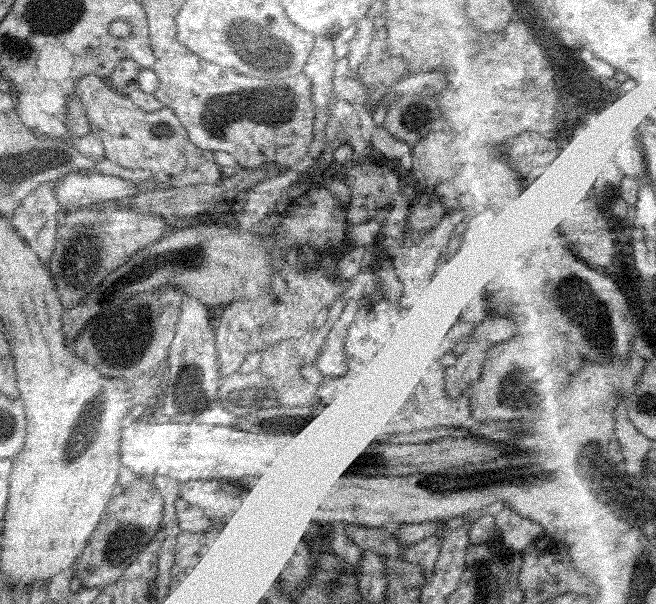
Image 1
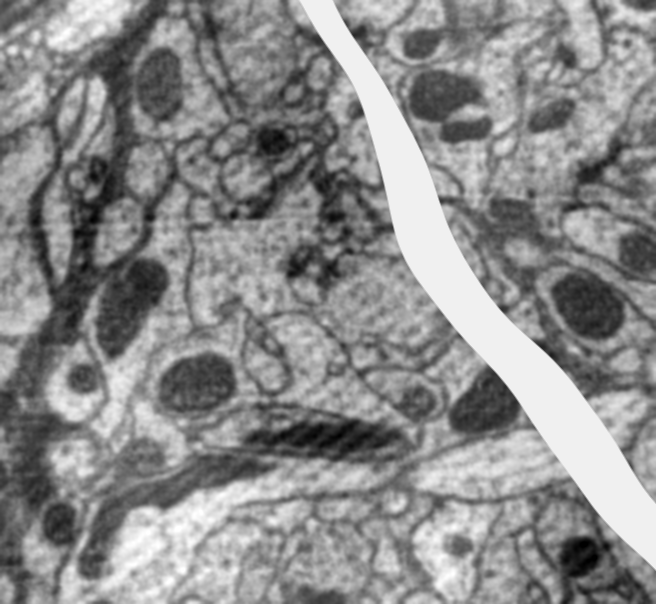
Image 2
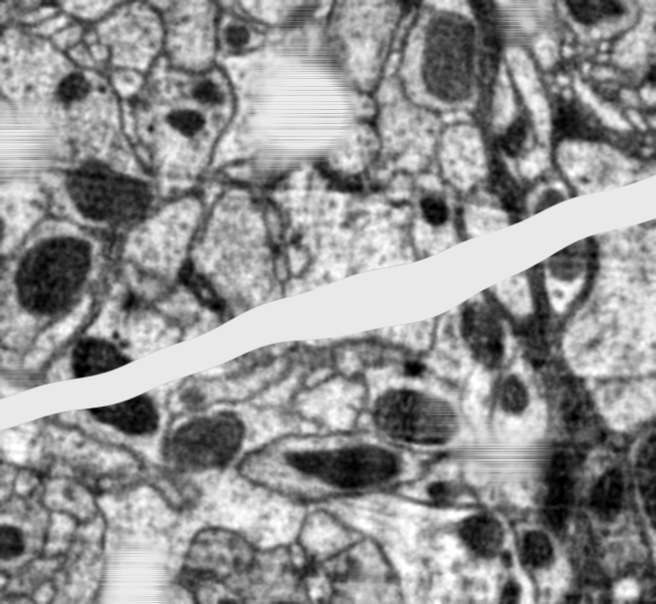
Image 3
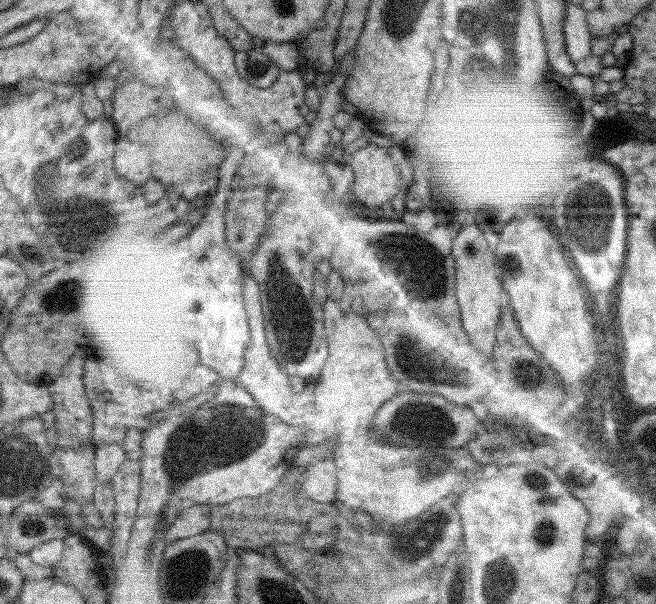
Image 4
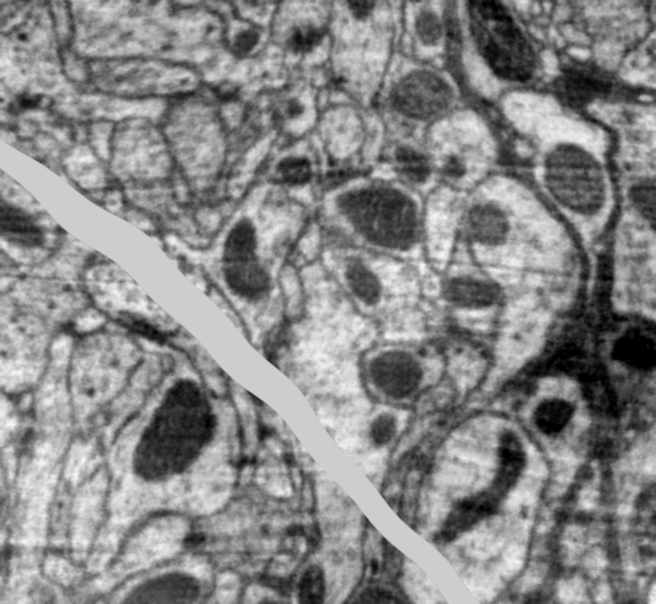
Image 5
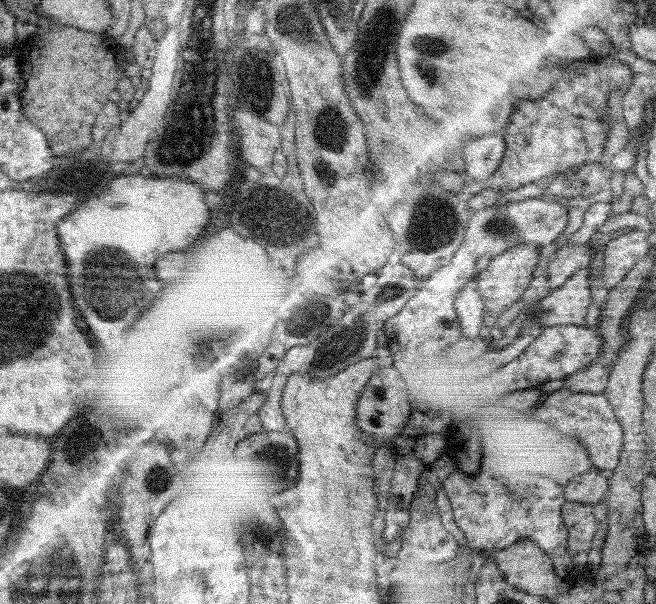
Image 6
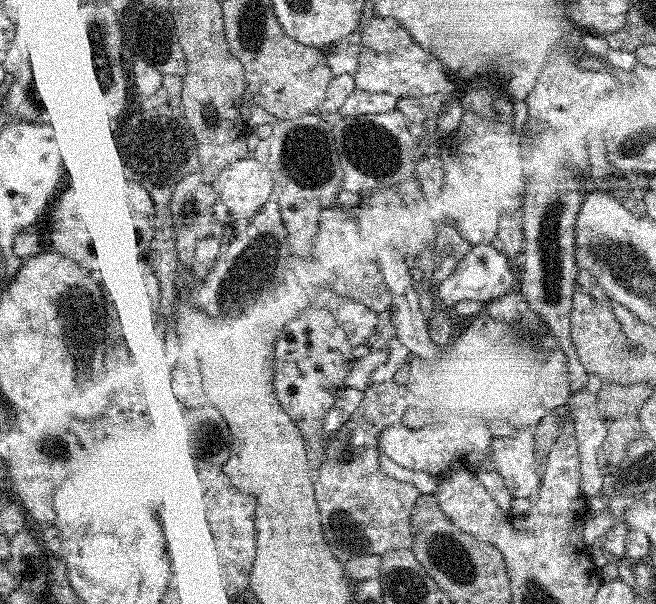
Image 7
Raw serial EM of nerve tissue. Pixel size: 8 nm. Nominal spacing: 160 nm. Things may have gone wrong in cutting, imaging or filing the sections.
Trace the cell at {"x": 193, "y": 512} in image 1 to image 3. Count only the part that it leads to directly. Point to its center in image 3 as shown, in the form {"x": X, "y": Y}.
{"x": 64, "y": 496}

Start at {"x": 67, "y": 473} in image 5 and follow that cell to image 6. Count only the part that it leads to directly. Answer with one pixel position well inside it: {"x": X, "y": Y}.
{"x": 590, "y": 488}

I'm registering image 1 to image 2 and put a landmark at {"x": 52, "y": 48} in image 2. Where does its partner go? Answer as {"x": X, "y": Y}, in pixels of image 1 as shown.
{"x": 638, "y": 53}

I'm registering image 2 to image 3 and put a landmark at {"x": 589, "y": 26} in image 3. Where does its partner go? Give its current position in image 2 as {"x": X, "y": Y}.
{"x": 34, "y": 23}

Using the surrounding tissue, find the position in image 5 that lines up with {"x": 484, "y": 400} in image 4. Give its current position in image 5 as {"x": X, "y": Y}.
{"x": 448, "y": 342}

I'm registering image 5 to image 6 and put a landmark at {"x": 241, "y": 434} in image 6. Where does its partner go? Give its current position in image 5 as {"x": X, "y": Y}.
{"x": 443, "y": 352}

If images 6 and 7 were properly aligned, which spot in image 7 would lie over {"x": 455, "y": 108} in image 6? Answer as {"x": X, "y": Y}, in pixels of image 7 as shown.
{"x": 326, "y": 30}

